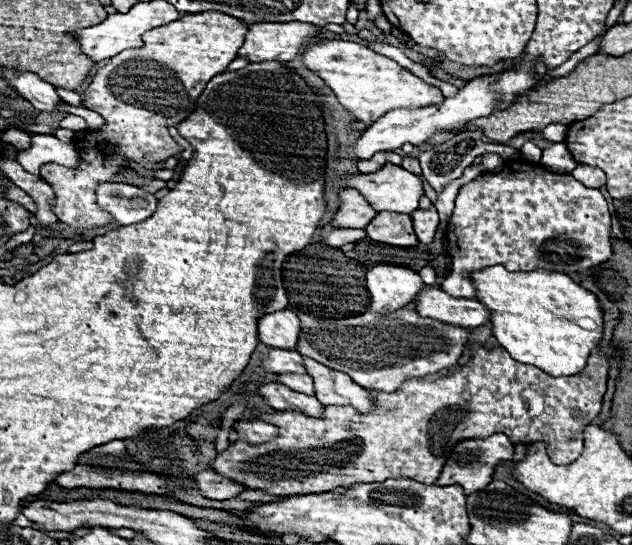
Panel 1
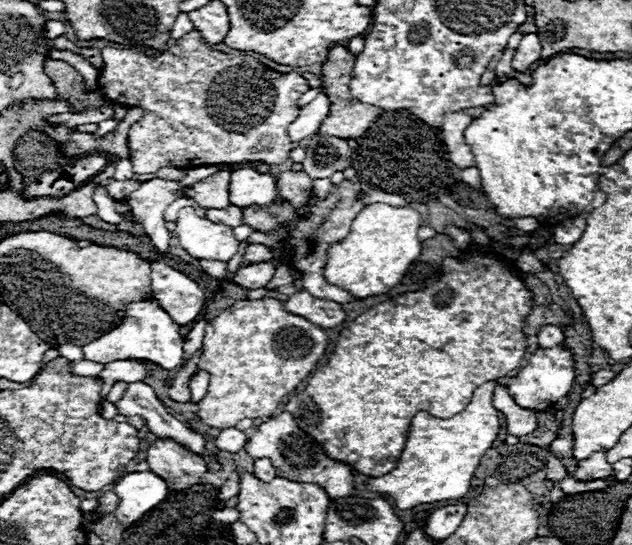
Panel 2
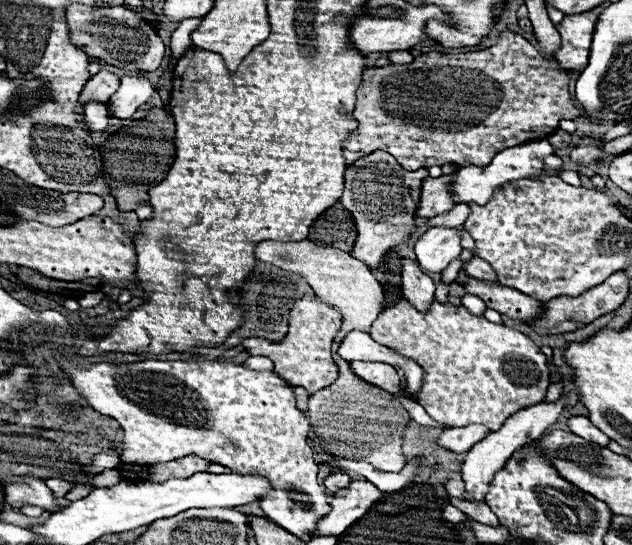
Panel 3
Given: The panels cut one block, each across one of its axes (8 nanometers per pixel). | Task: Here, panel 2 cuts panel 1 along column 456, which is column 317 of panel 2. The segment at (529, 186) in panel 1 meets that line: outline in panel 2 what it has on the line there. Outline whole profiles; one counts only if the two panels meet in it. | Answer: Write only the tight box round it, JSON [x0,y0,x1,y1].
[242,178,364,304]

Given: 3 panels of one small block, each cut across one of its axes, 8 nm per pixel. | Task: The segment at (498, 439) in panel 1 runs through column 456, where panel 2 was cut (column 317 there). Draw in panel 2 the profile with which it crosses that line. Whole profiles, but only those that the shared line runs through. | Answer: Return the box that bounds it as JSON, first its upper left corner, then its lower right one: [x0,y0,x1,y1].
[246,412,354,498]

